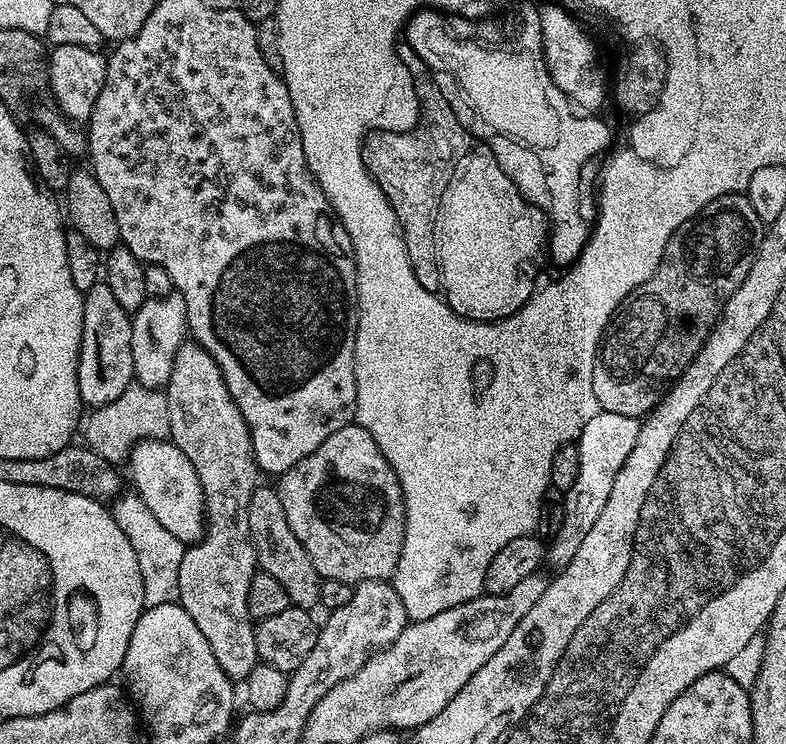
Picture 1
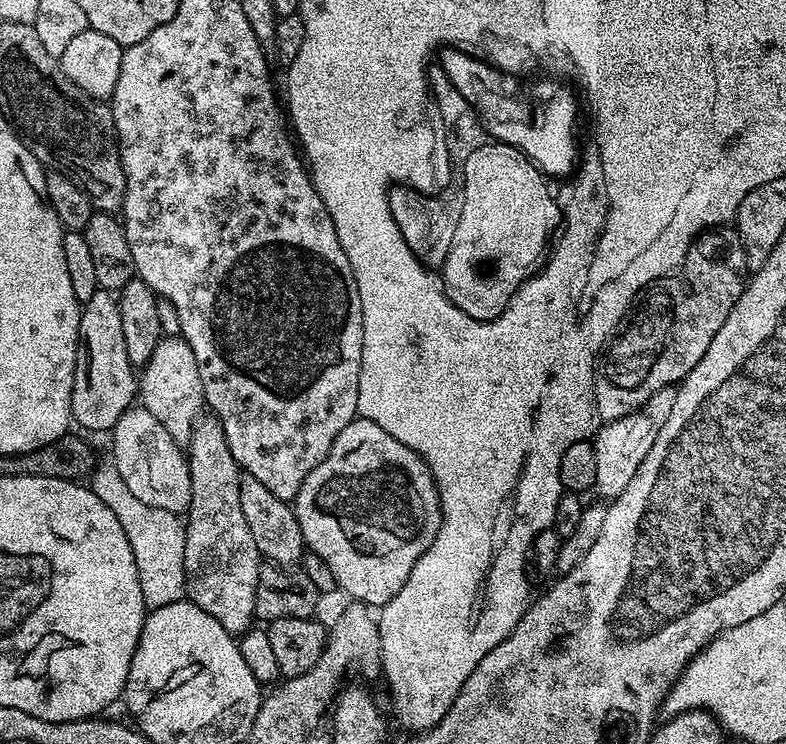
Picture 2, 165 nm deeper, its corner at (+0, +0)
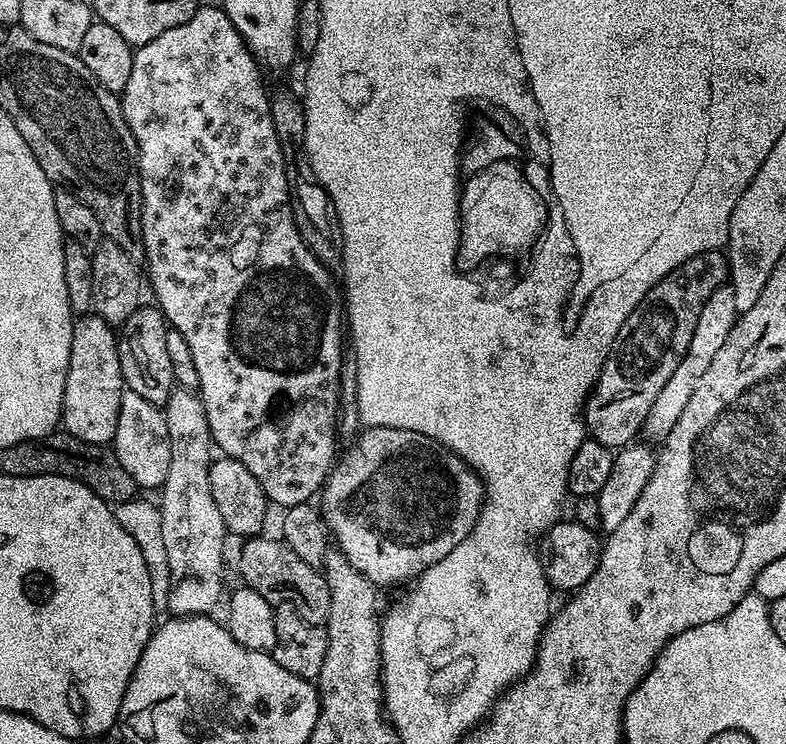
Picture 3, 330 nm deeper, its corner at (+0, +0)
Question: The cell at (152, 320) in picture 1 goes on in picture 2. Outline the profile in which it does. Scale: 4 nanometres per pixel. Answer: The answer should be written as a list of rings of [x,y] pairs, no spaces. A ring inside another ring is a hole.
[[[164,336],[154,346],[150,362],[146,362],[138,372],[138,400],[143,408],[150,410],[177,444],[187,445],[192,437],[196,421],[205,411],[202,374],[198,374],[198,362],[194,362],[194,350],[183,336]]]

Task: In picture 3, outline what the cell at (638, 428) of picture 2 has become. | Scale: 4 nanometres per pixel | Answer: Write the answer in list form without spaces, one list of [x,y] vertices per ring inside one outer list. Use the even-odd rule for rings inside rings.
[[[724,283],[718,290],[714,290],[714,294],[710,294],[710,298],[706,298],[706,306],[702,306],[702,314],[698,314],[698,326],[694,326],[694,334],[690,337],[690,346],[682,362],[678,362],[674,374],[670,374],[670,382],[666,382],[666,386],[662,386],[662,391],[658,393],[658,398],[654,398],[650,414],[646,414],[646,422],[642,429],[645,441],[663,442],[670,434],[670,430],[674,430],[674,425],[677,424],[678,418],[682,418],[682,410],[686,410],[690,403],[699,380],[706,375],[706,370],[710,370],[718,350],[726,346],[726,338],[730,338],[730,330],[734,330],[740,313],[731,283]]]

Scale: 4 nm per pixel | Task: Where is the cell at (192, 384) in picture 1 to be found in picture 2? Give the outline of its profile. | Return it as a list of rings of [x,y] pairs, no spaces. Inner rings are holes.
[[[201,418],[196,421],[192,437],[188,439],[186,445],[186,455],[190,470],[190,506],[184,525],[186,534],[184,595],[194,606],[206,610],[206,614],[210,614],[214,622],[222,622],[226,631],[243,634],[254,624],[256,611],[254,598],[262,557],[258,546],[254,546],[254,538],[250,534],[250,526],[246,526],[246,518],[242,518],[242,498],[238,495],[242,473],[234,454],[230,454],[226,434],[215,418]]]

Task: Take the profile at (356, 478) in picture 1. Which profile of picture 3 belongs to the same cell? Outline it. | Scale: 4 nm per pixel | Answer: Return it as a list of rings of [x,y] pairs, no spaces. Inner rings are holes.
[[[365,427],[347,445],[347,448],[348,453],[345,456],[343,453],[333,463],[332,471],[328,473],[328,478],[318,496],[318,507],[324,521],[328,523],[328,531],[335,547],[346,556],[350,566],[354,566],[354,570],[358,570],[358,574],[365,576],[371,584],[383,586],[383,584],[406,583],[405,585],[407,585],[419,578],[430,566],[434,566],[434,562],[446,558],[446,554],[450,554],[450,550],[454,550],[454,546],[458,546],[458,542],[462,542],[468,537],[470,530],[476,524],[476,519],[480,516],[480,508],[484,504],[484,486],[480,483],[480,477],[472,471],[463,458],[456,456],[448,448],[443,448],[438,442],[426,438],[426,434],[418,434],[414,430],[398,430],[397,428]]]

